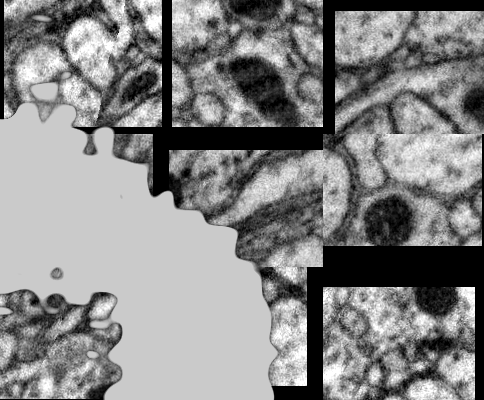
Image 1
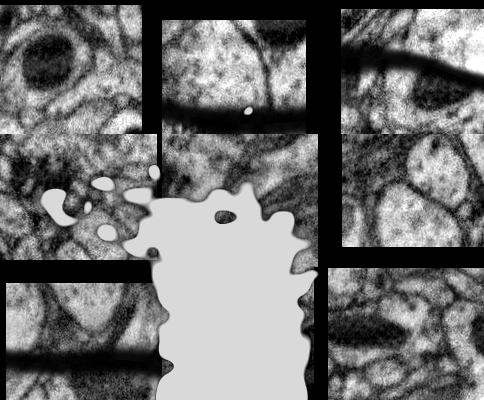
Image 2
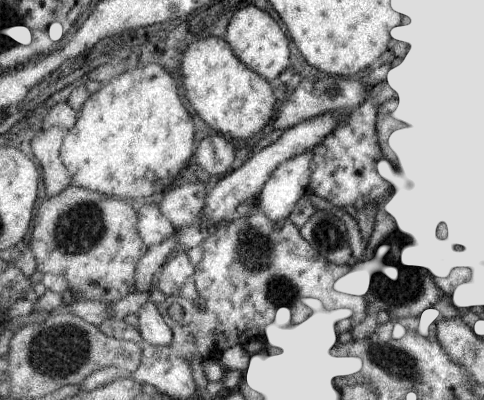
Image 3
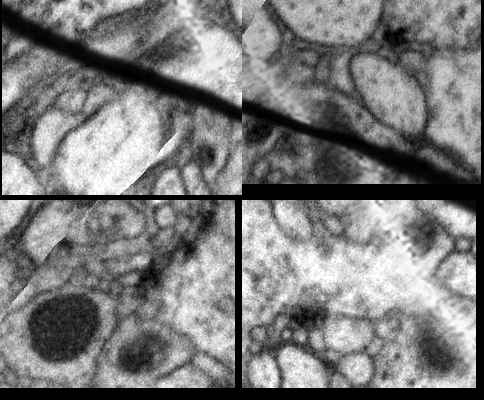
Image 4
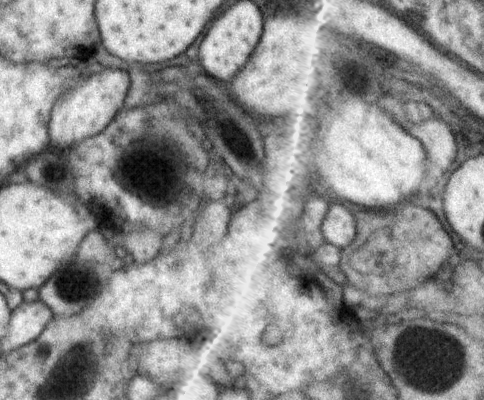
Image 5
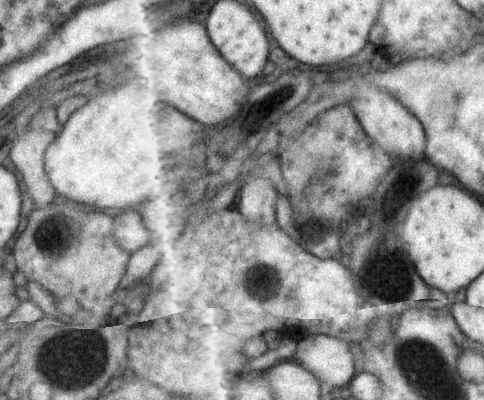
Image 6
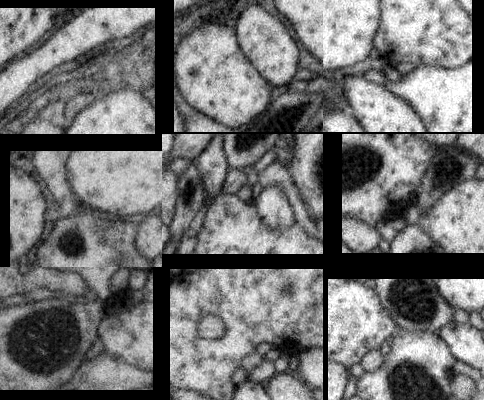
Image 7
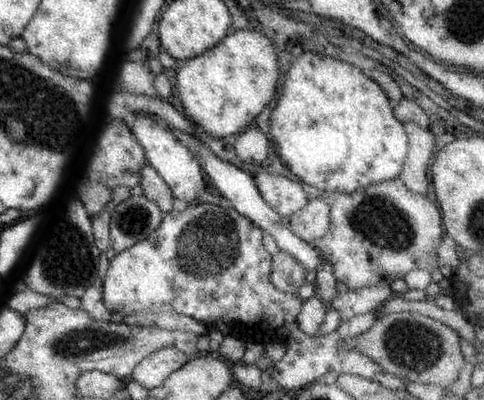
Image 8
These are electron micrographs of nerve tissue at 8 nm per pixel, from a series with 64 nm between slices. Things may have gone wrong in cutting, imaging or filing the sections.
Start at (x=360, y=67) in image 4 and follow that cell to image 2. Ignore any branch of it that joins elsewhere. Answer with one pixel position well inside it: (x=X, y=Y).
(x=218, y=66)

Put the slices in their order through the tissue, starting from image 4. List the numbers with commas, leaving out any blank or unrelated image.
4, 5, 7, 6, 1, 3, 8, 2

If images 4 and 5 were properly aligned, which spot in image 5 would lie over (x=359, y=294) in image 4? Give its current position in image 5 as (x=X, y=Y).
(x=142, y=316)

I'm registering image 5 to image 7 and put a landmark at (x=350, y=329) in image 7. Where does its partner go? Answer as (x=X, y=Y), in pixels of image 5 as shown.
(x=141, y=309)

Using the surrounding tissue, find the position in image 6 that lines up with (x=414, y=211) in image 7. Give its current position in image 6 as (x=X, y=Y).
(x=377, y=217)

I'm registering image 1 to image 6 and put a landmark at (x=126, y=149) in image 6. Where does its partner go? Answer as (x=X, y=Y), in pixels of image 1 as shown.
(x=455, y=135)

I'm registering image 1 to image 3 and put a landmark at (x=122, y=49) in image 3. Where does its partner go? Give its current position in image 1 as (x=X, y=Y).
(x=286, y=216)

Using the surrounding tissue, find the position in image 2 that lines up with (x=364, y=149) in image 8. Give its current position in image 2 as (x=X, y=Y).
(x=445, y=51)

